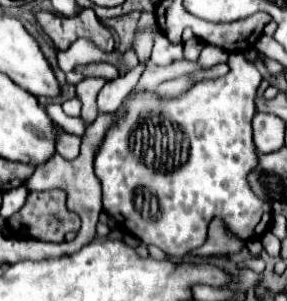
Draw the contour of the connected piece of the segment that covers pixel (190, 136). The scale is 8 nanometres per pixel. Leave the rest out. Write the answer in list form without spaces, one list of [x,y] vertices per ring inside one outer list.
[[[241,52],[229,54],[227,64],[231,68],[227,76],[201,80],[177,98],[165,98],[155,92],[129,94],[123,102],[125,114],[105,132],[103,144],[95,154],[95,174],[103,186],[103,210],[117,218],[123,230],[141,238],[143,244],[159,246],[171,258],[181,258],[189,250],[203,246],[213,218],[221,218],[241,242],[259,238],[271,224],[271,206],[251,190],[247,180],[259,164],[251,120],[257,112],[255,94],[263,76]]]

